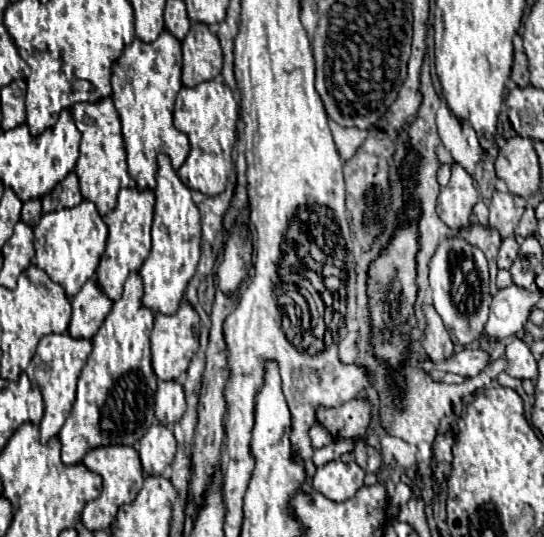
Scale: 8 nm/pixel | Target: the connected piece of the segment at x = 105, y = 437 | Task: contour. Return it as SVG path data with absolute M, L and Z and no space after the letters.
M131 272L123 296L113 302L111 312L93 336L93 352L77 383L76 398L69 418L65 420L61 440L61 460L65 464L81 462L97 446L135 444L155 422L153 400L157 376L151 368L149 336L153 330L153 312L143 306L143 282L139 272Z

